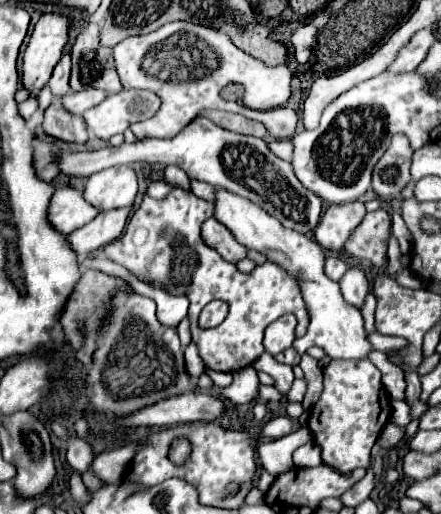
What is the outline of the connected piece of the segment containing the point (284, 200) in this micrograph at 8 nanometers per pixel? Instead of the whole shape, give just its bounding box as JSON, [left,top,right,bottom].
[55,117,321,235]

